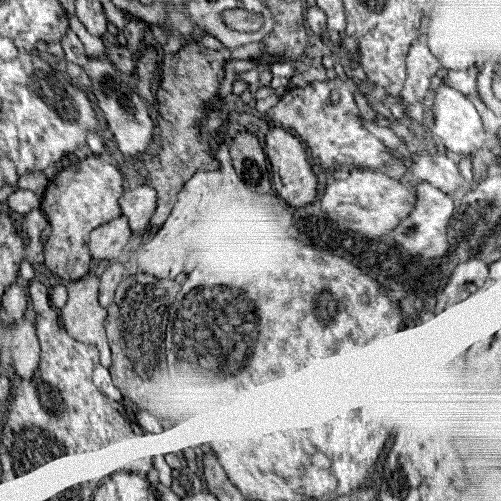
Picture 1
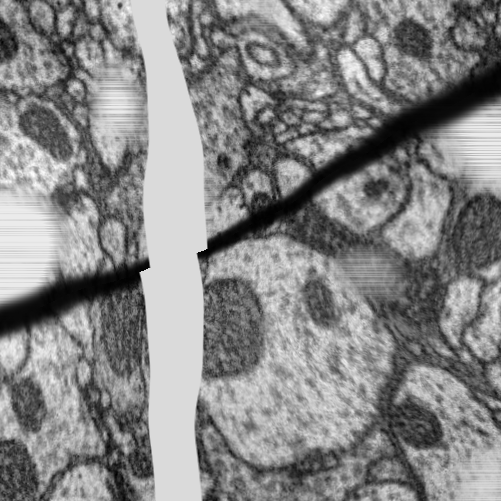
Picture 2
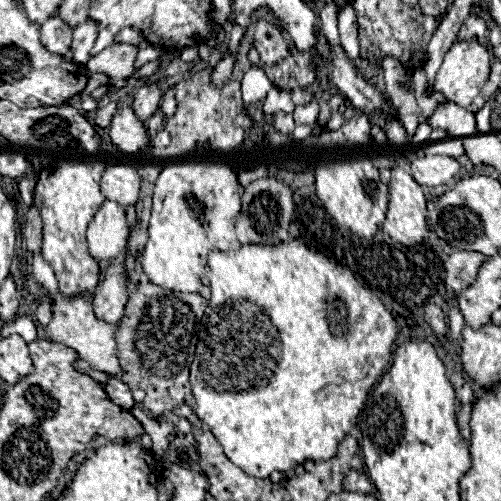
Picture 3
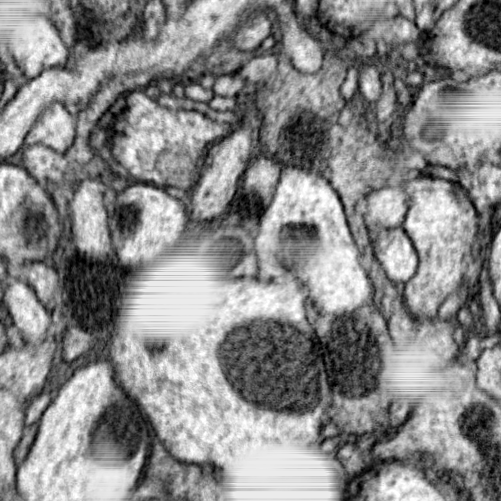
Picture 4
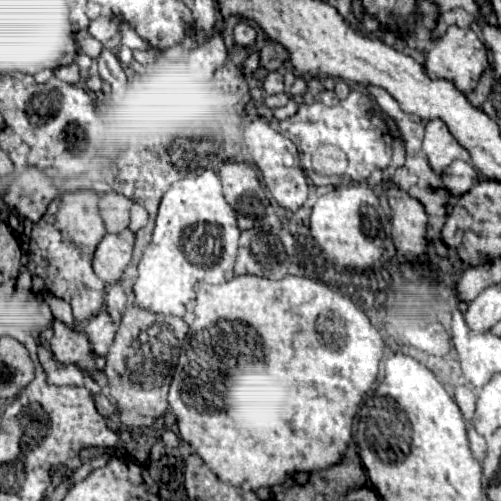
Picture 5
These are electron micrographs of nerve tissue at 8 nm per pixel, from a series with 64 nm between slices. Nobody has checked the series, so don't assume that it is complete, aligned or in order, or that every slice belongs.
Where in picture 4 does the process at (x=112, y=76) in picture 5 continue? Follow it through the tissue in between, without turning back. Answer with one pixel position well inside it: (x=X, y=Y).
(x=383, y=110)

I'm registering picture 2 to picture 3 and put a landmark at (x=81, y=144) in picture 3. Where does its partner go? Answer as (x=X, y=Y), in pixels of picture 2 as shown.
(x=66, y=142)

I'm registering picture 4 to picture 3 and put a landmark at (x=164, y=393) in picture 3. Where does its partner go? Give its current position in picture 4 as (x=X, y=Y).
(x=351, y=414)

